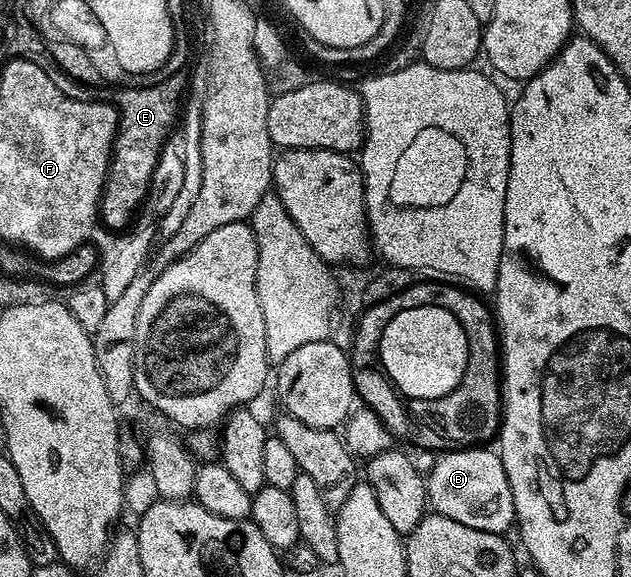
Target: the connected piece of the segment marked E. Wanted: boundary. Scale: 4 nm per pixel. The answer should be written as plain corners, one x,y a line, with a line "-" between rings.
184,74
166,75
154,87
129,87
111,96
117,109
117,135
113,138
113,153
109,160
109,176
101,190
99,219
113,233
128,228
134,222
141,202
148,200
153,186
155,165
166,150
169,134
174,134
182,110
181,94
185,91

